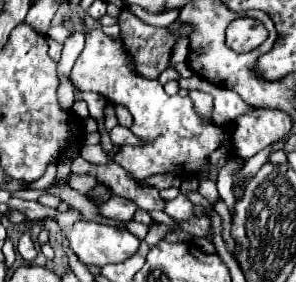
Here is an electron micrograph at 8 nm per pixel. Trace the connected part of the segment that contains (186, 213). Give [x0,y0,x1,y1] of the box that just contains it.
[163,195,193,219]

